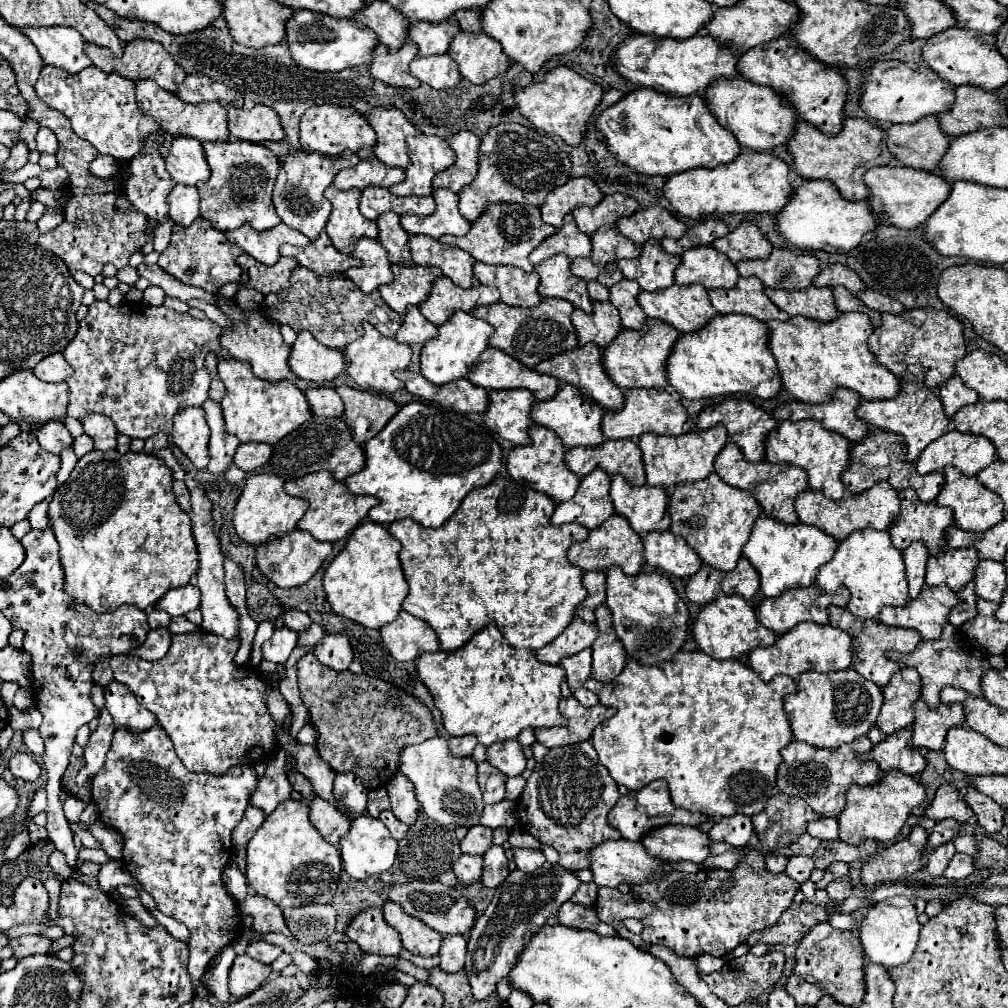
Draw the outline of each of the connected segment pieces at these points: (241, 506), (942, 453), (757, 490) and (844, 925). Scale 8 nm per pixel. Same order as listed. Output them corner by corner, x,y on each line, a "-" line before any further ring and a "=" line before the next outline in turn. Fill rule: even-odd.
248,475
242,495
234,507
234,529
240,539
258,545
272,535
284,535
296,529
296,523
304,517
308,503
300,497
292,497
284,491
282,479
276,475
=
956,429
932,441
918,457
916,469
920,475
942,471
948,465
958,467
964,475
976,475
996,459
994,445
984,435
968,435
=
728,441
724,445
724,449
718,453
718,457
714,459
714,471
728,485
750,491
756,497
758,505
762,507
764,515
768,515
772,519
778,519
782,523
788,523
788,525
798,523
798,515
794,511
794,499
798,497
800,491
804,491
808,487
808,481
806,481
808,477
806,477
804,469
800,469
796,465
790,465
790,463
768,463
768,461
750,463
750,461
744,459
738,445
=
832,913
832,915
828,917
828,921
830,921
834,927
838,927
838,929
850,929
850,931
856,929
856,927
854,927
854,919
852,919
850,915
846,915
846,913

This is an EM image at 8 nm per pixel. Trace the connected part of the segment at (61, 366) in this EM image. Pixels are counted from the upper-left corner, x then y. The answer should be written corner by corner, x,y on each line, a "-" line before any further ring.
52,353
52,355
44,357
44,361
40,361
32,371
40,381
58,383
58,381
64,381
68,377
68,373
72,373
72,367
66,365
62,353

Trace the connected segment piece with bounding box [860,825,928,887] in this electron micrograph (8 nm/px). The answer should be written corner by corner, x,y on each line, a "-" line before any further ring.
916,825
908,837
892,843
862,865
862,883
872,887
878,883
892,883
898,879
912,877
916,871
922,869
922,853
926,839
928,833
920,825

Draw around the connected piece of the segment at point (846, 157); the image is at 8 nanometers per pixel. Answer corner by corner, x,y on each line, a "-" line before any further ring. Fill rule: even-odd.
846,119
844,129
838,135
826,135
806,121
798,121
792,141
788,141
788,151
794,157
796,171
804,179
828,179
832,181
842,197
848,200
867,200
870,196
863,175
878,165
888,165
892,153
886,147
886,129
868,119

